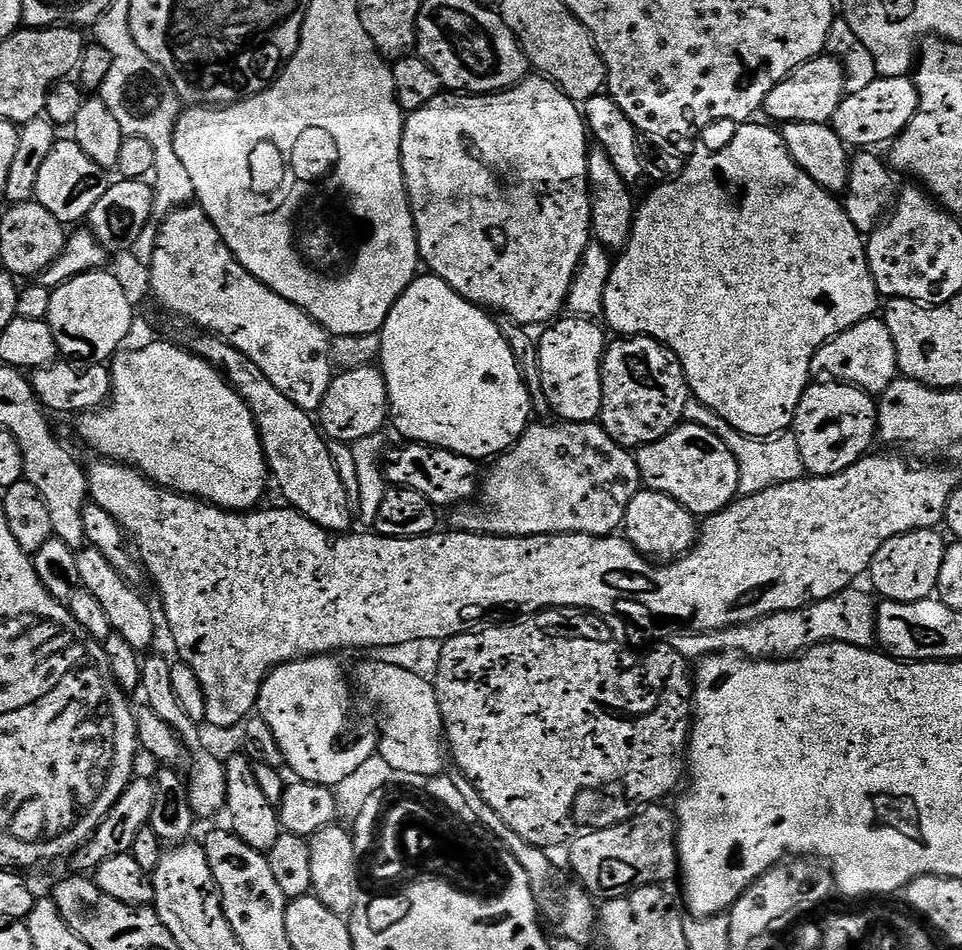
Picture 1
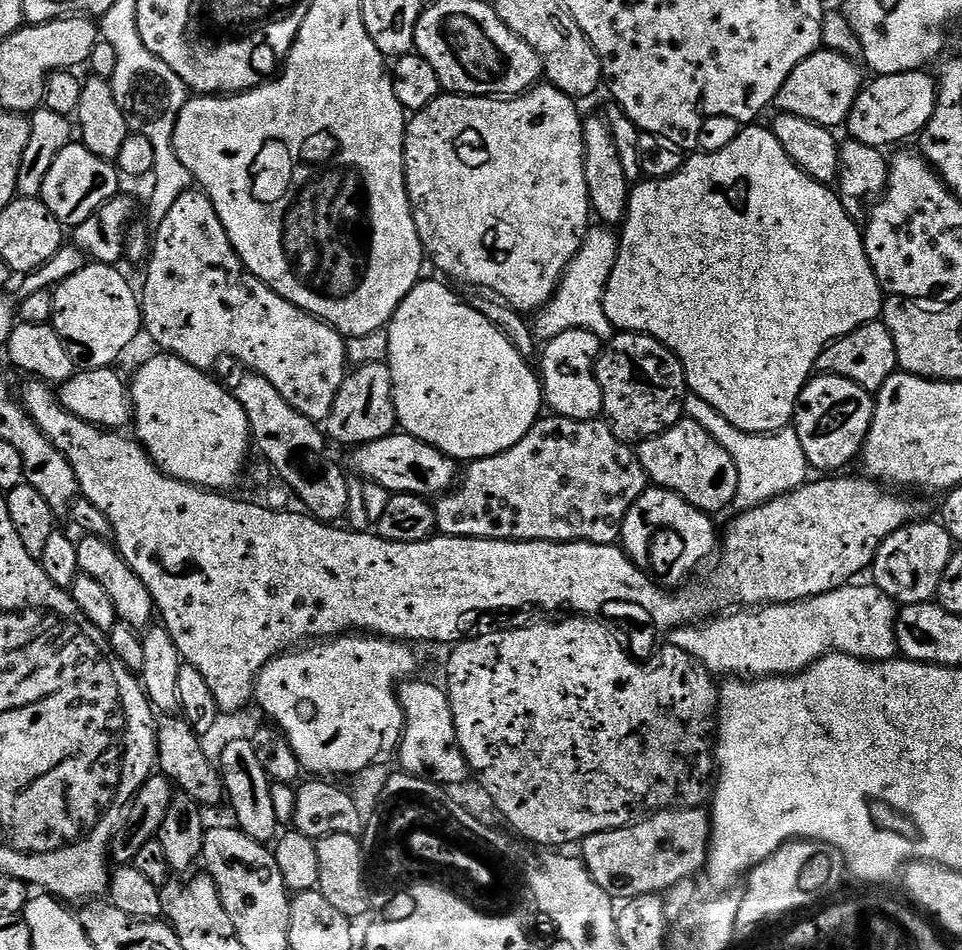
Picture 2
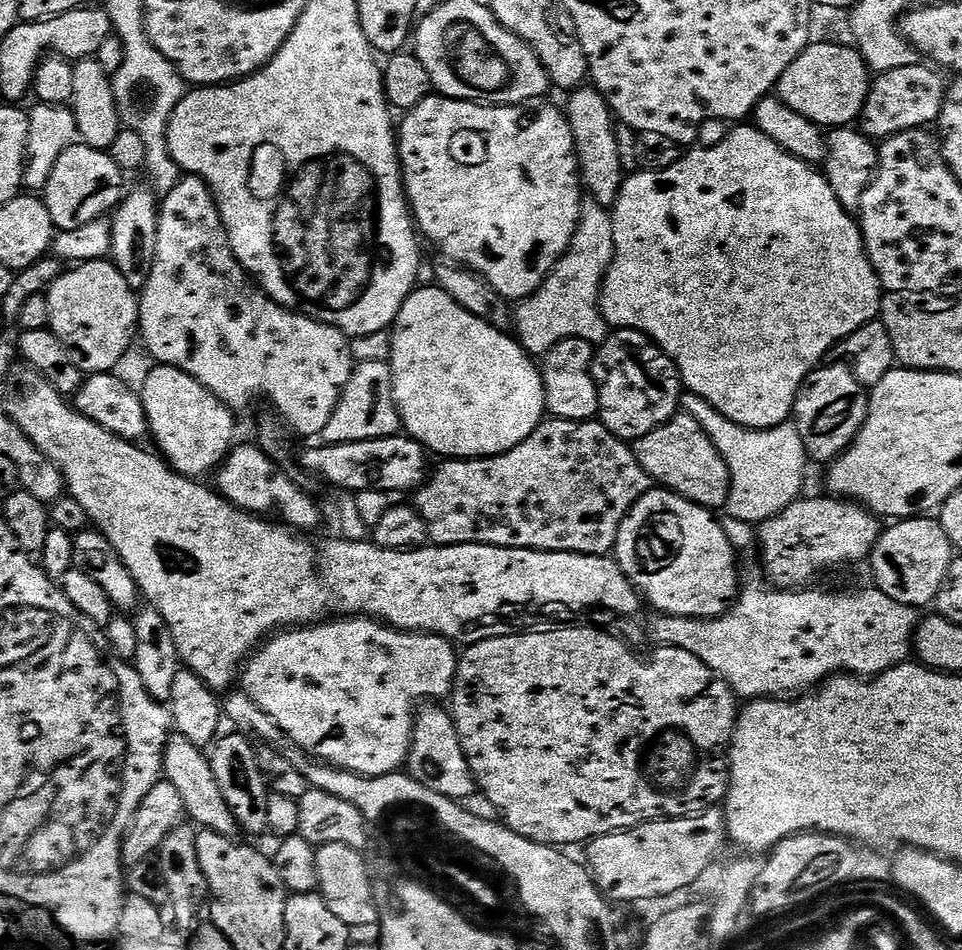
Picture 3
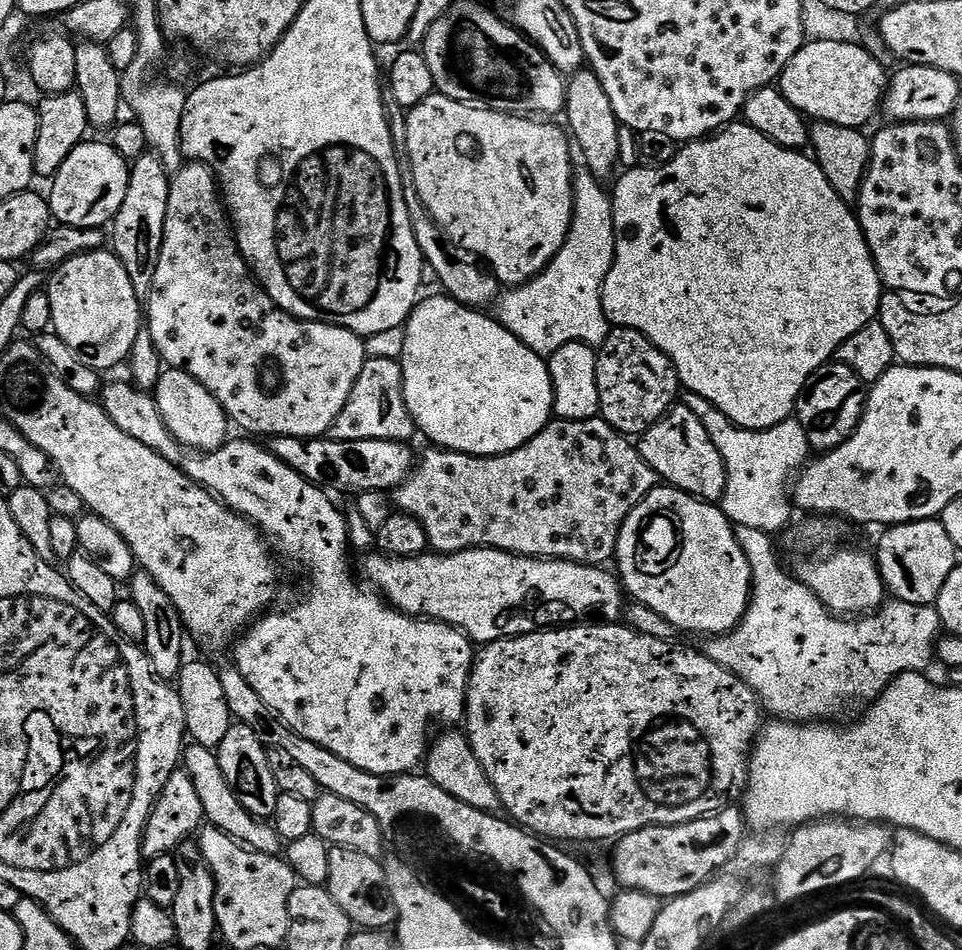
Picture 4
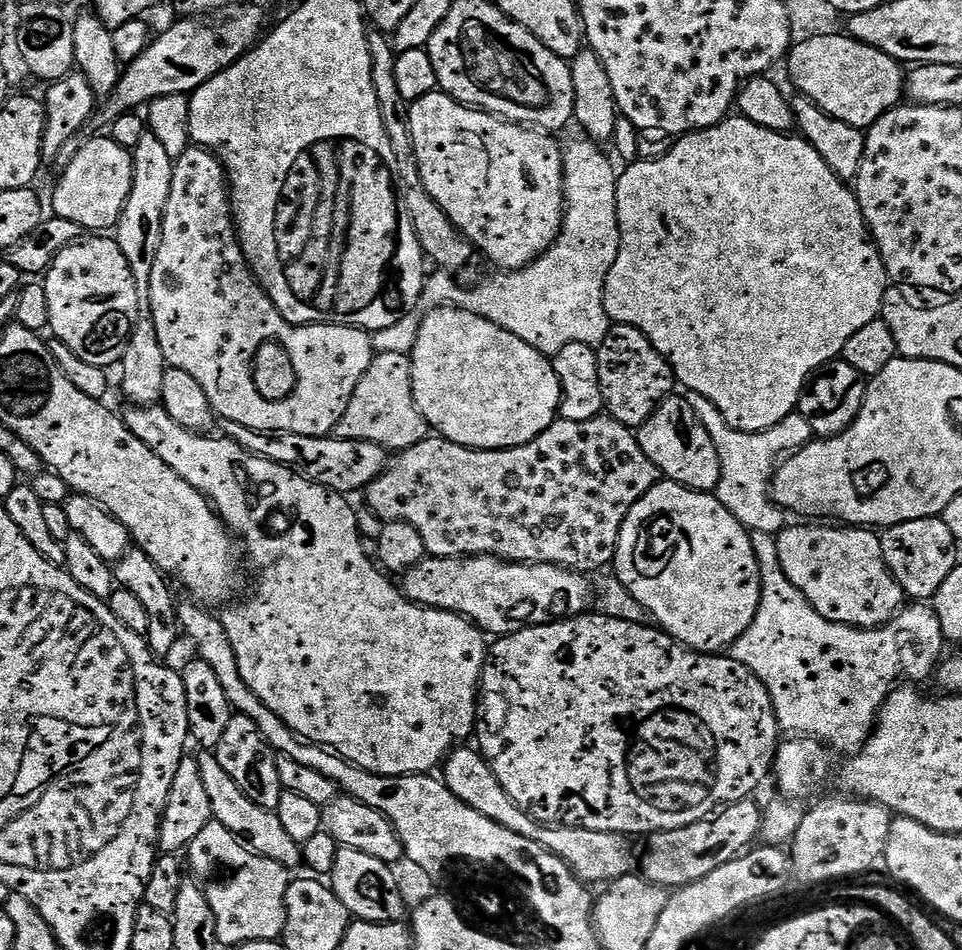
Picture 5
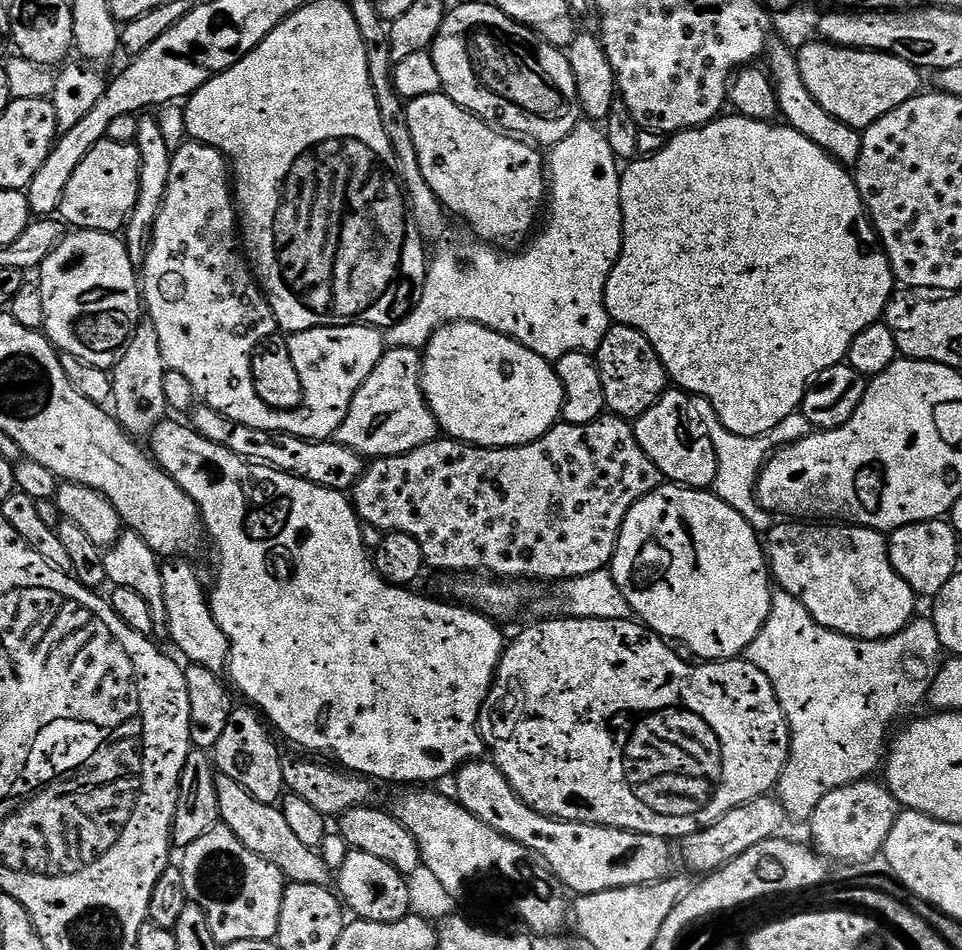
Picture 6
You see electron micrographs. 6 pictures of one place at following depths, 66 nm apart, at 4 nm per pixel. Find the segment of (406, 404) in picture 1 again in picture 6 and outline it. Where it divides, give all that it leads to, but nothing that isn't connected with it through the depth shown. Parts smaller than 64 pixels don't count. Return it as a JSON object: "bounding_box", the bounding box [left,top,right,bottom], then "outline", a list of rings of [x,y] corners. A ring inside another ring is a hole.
{"bounding_box":[420,320,564,448],"outline":[[[459,320],[453,324],[444,324],[433,332],[432,337],[422,349],[422,363],[420,365],[420,384],[424,387],[424,400],[434,414],[439,431],[445,437],[460,440],[463,444],[478,448],[521,448],[524,444],[542,438],[551,428],[556,427],[564,410],[564,391],[562,382],[558,378],[555,367],[549,361],[543,360],[534,350],[522,346],[517,340],[498,334],[481,324]]]}

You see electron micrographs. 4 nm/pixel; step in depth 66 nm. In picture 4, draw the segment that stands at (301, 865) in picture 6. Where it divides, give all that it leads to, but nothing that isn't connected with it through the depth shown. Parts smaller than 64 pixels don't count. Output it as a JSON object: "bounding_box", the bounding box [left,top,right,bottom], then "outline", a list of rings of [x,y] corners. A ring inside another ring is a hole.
{"bounding_box":[182,743,282,856],"outline":[[[189,743],[182,754],[182,764],[184,770],[192,776],[195,789],[198,790],[198,798],[202,798],[202,810],[211,827],[220,828],[226,835],[233,836],[241,844],[253,848],[256,852],[267,856],[281,855],[282,841],[275,827],[261,817],[252,816],[242,806],[242,802],[236,797],[236,792],[226,782],[221,764],[218,763],[213,749],[201,744]]]}

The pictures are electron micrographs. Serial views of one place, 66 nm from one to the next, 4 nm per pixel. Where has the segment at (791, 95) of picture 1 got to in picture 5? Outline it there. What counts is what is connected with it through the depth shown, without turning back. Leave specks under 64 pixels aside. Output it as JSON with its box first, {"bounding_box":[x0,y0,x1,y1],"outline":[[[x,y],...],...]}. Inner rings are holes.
{"bounding_box":[787,34,905,130],"outline":[[[846,34],[811,38],[793,43],[787,57],[788,76],[803,99],[818,105],[828,116],[861,130],[871,128],[882,114],[897,107],[904,96],[905,69],[871,44],[863,44]]]}

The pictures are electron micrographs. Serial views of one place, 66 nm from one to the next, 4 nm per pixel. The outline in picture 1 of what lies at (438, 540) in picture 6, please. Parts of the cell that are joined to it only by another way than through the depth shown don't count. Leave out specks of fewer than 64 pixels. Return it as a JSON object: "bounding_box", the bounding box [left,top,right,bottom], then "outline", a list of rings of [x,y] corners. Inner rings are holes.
{"bounding_box":[447,422,642,538],"outline":[[[548,422],[529,423],[528,429],[524,431],[519,442],[514,447],[509,448],[493,463],[497,464],[489,470],[488,477],[485,480],[483,477],[482,485],[478,490],[478,499],[475,502],[465,502],[449,511],[452,512],[448,516],[447,527],[449,529],[458,532],[478,532],[486,536],[571,536],[575,534],[578,536],[608,538],[615,533],[612,532],[615,528],[617,531],[623,525],[624,515],[630,506],[630,502],[642,491],[642,481],[635,455],[629,449],[618,446],[618,442],[614,442],[614,438],[610,438],[610,434],[606,434],[606,430],[598,422],[589,422],[587,424],[573,424],[571,422],[544,423]]]}

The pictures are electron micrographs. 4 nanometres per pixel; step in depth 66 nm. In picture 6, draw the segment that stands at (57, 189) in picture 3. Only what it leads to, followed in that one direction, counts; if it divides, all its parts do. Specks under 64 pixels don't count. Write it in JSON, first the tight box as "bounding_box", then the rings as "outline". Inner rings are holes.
{"bounding_box":[58,138,139,233],"outline":[[[107,138],[99,140],[82,158],[74,178],[66,182],[58,216],[65,225],[76,230],[119,233],[138,202],[139,150],[135,143],[119,144]]]}

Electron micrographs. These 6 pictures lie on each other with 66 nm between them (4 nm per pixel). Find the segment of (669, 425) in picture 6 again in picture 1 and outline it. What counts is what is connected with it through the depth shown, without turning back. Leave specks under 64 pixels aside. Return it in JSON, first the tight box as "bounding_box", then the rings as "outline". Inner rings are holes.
{"bounding_box":[634,422,740,518],"outline":[[[687,422],[681,423],[666,438],[662,438],[653,444],[647,444],[634,452],[640,478],[645,489],[653,492],[661,492],[670,498],[674,498],[687,512],[691,512],[697,518],[707,518],[721,512],[737,499],[740,491],[740,479],[738,478],[738,462],[734,454],[719,440],[710,430],[702,430],[702,426],[694,426]]]}

